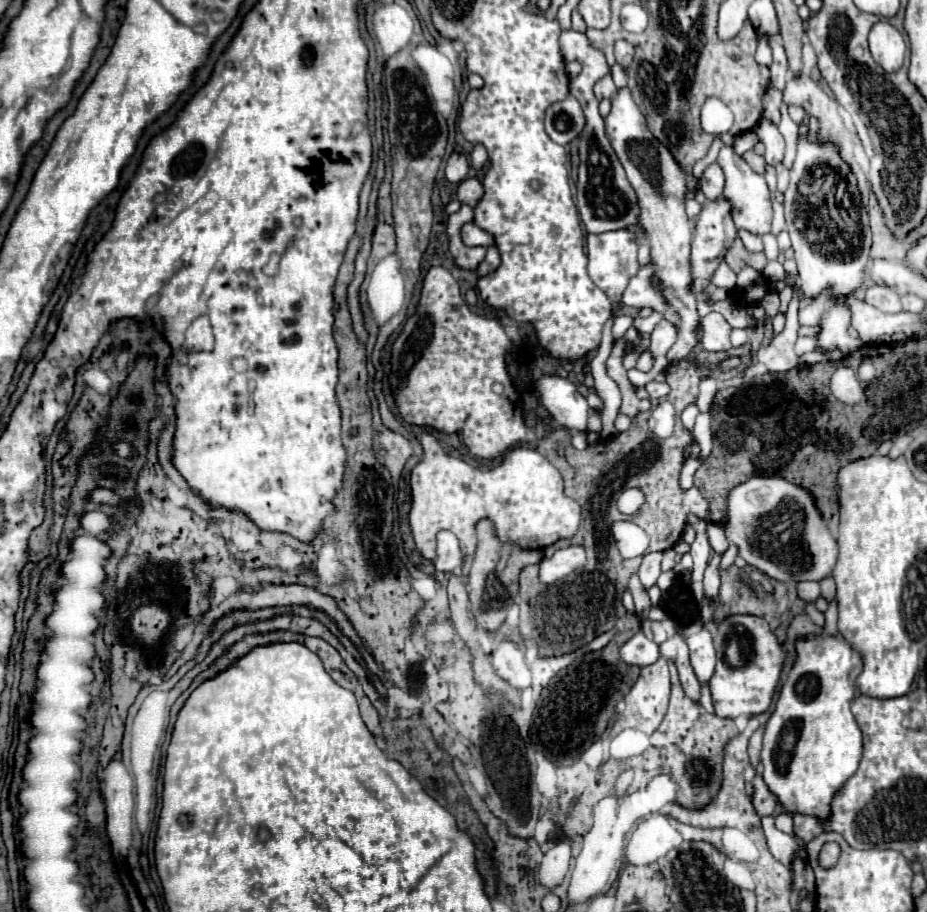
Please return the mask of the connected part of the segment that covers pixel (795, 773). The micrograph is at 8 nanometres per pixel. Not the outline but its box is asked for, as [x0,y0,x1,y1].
[762,633,864,817]

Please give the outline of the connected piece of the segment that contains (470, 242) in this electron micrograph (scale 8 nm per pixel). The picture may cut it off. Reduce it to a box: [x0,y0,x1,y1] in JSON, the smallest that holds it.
[462,223,492,247]

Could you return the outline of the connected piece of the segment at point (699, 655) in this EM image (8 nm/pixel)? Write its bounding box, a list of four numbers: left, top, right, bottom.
[686,625,716,683]

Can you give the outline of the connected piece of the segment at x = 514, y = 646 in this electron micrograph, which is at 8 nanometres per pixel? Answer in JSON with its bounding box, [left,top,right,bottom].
[492,639,530,687]

